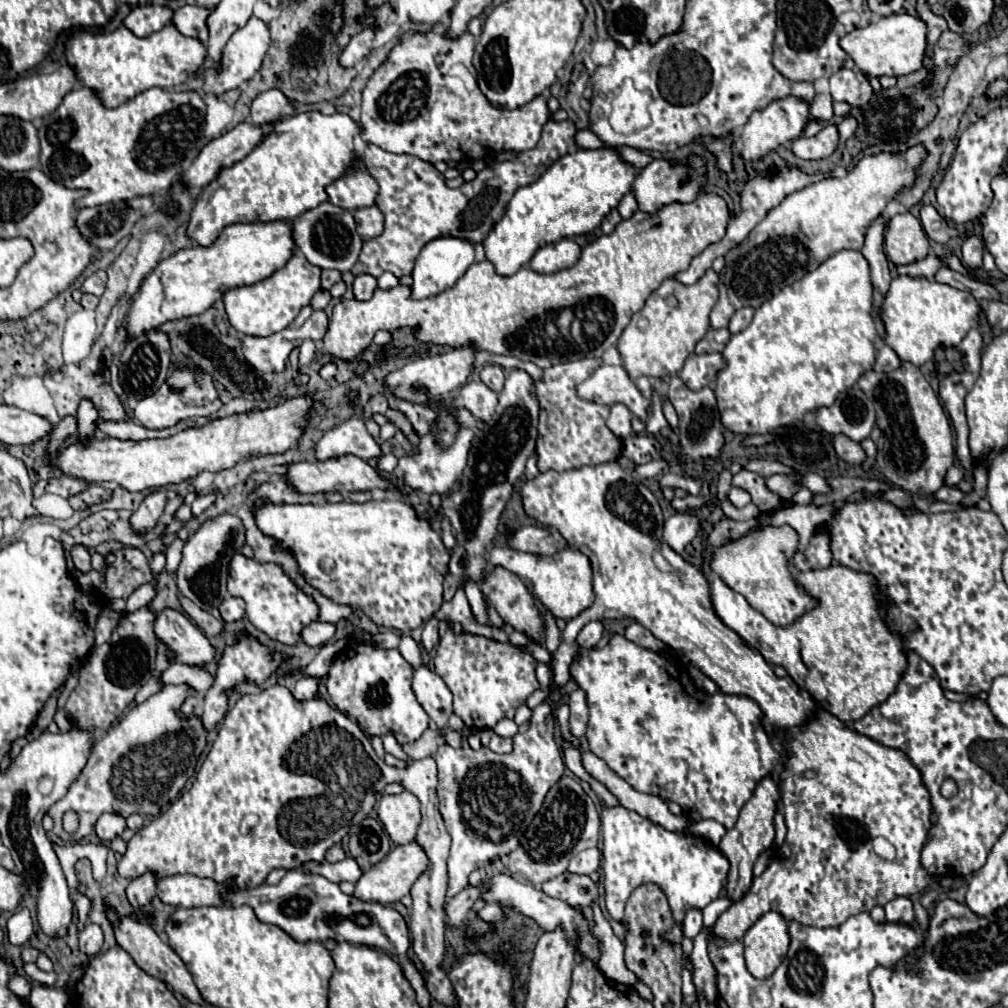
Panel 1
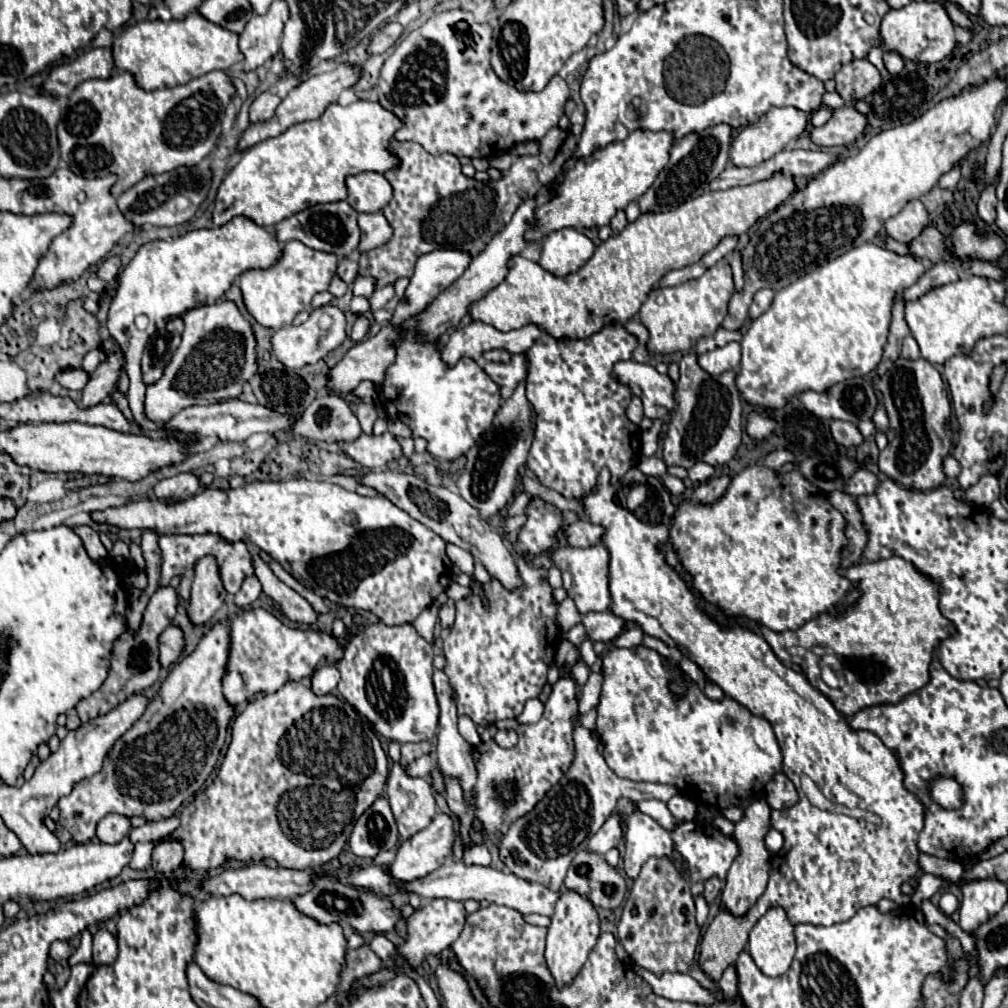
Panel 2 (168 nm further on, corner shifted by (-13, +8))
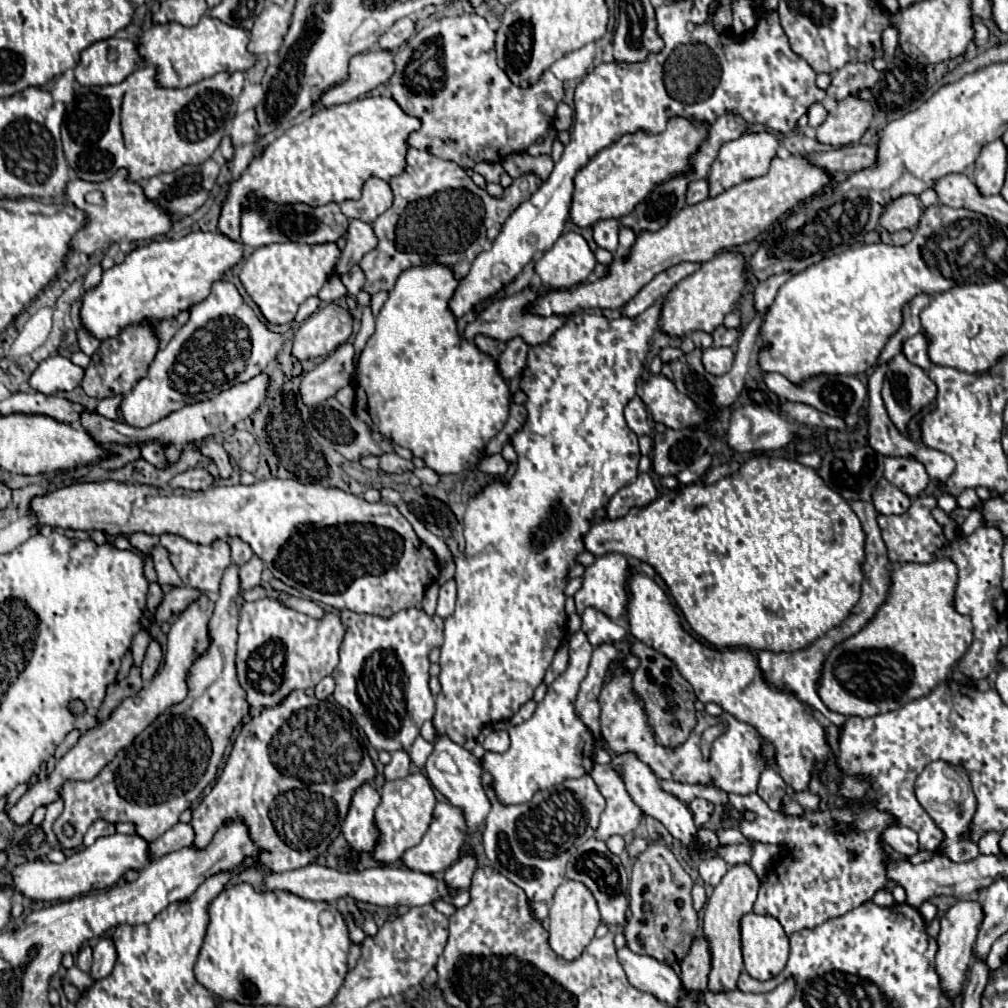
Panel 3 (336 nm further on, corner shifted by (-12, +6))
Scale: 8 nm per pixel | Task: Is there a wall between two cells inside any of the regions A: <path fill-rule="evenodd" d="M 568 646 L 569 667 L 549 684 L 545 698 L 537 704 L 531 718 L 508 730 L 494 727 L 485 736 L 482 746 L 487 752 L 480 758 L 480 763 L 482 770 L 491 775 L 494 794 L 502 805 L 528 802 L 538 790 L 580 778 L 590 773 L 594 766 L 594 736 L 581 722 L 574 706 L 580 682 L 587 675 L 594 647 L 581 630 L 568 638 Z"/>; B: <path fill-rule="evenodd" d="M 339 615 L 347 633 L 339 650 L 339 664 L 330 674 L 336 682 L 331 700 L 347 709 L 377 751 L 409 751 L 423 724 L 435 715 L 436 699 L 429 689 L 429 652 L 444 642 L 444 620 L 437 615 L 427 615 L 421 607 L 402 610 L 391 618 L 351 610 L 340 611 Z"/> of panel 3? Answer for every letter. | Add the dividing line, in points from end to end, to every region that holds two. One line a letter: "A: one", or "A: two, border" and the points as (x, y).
A: two, border (508, 730), (508, 747), (502, 752), (487, 751)
B: one

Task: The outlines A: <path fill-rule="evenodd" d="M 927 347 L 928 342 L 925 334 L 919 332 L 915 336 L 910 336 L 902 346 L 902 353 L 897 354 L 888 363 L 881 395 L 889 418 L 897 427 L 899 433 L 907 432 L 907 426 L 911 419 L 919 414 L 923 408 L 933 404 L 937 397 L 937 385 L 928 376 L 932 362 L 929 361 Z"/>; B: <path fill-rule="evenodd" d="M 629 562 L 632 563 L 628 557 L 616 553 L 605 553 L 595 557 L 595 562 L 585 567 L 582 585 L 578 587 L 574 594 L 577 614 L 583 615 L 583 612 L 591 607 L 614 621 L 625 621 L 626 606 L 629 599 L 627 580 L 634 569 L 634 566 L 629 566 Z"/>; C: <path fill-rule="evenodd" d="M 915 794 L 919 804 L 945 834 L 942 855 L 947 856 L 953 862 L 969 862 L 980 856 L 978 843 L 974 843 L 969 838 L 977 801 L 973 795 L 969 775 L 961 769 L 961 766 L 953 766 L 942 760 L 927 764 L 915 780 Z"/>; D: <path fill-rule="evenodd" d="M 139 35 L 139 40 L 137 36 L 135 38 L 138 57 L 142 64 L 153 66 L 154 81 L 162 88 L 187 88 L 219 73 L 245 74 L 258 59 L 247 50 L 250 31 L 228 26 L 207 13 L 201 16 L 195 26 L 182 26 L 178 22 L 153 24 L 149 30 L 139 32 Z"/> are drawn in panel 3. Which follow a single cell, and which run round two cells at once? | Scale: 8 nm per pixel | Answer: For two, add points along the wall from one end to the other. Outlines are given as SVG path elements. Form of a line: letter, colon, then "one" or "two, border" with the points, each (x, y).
A: two, border (902, 352), (912, 363), (919, 365), (927, 371)
B: one
C: one
D: one

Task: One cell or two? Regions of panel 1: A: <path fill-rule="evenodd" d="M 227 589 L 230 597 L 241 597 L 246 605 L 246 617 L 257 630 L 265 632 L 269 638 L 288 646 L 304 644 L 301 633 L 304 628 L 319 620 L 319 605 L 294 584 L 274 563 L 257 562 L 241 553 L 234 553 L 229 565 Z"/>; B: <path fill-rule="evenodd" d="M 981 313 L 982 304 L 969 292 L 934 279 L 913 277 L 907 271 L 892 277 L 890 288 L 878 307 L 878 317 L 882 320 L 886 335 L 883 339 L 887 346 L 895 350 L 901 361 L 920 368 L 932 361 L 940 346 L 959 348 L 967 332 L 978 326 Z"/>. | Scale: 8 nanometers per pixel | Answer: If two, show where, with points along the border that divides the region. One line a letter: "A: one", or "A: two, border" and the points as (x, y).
A: one
B: one

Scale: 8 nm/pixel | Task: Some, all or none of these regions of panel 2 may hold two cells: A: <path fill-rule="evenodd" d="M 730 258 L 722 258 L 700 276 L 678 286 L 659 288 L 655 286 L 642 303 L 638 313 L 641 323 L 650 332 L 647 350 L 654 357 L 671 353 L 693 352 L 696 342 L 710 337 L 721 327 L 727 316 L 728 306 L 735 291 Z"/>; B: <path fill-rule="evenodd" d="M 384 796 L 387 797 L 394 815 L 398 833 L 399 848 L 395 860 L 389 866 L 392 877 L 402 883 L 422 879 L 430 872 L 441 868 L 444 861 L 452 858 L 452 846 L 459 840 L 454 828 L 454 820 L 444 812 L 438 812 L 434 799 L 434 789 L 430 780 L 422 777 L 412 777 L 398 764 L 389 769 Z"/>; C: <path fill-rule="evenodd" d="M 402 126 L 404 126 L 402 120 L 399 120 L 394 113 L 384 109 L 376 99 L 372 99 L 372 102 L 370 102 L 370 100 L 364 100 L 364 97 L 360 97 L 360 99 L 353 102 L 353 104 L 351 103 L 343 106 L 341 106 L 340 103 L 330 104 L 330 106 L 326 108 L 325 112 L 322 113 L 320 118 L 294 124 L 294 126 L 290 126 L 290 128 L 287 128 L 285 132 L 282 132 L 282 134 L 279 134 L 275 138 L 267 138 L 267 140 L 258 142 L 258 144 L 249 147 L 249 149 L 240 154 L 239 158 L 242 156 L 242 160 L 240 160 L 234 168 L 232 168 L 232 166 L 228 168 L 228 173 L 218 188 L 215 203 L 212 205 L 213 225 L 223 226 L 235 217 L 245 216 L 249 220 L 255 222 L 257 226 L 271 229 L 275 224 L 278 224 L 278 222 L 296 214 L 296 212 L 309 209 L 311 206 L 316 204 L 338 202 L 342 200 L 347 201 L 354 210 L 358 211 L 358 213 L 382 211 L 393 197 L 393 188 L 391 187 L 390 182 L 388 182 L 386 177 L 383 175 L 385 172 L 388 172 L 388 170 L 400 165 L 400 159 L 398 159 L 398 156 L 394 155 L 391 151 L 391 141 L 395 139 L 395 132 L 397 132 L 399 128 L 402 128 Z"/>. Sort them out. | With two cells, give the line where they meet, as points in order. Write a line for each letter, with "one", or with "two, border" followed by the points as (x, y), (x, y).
A: one
B: two, border (437, 811), (426, 827), (400, 842)
C: two, border (383, 174), (369, 170), (352, 174), (345, 181), (347, 189), (346, 200)

